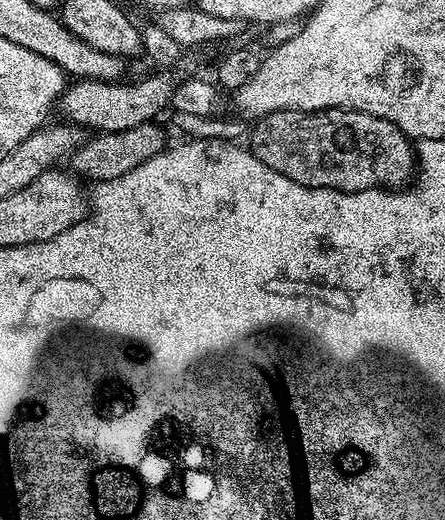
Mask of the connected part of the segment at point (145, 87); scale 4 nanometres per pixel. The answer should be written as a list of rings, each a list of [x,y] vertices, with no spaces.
[[[168,73],[148,75],[137,83],[117,81],[103,83],[97,79],[76,79],[65,86],[64,94],[60,96],[59,110],[64,110],[63,118],[67,122],[92,131],[108,132],[133,129],[136,125],[153,122],[164,110],[168,111],[172,95],[176,91],[177,80],[171,79]]]

